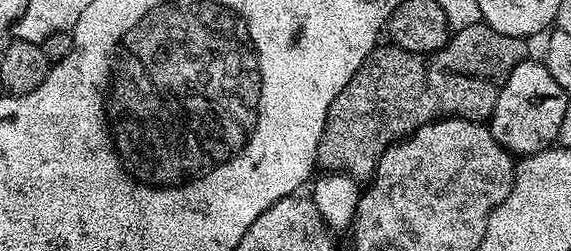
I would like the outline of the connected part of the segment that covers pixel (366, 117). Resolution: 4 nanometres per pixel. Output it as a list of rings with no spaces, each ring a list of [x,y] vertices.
[[[482,23],[458,30],[445,47],[432,53],[414,53],[394,43],[386,44],[380,44],[367,56],[353,79],[345,83],[341,95],[333,99],[325,119],[321,143],[315,152],[320,170],[345,173],[354,179],[367,179],[375,172],[379,157],[389,146],[411,136],[422,125],[442,121],[444,117],[486,122],[497,107],[497,99],[501,99],[501,87],[505,87],[513,67],[529,57],[528,42],[524,38],[501,35]]]

